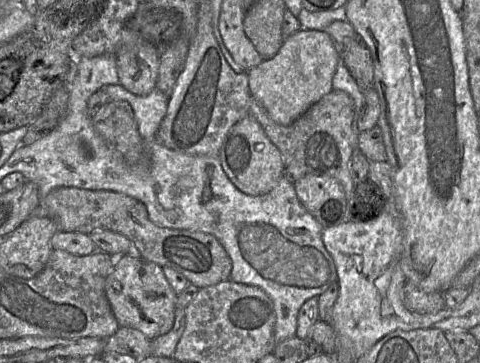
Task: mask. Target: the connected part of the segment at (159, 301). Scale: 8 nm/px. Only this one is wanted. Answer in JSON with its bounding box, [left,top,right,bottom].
[105,253,177,339]

